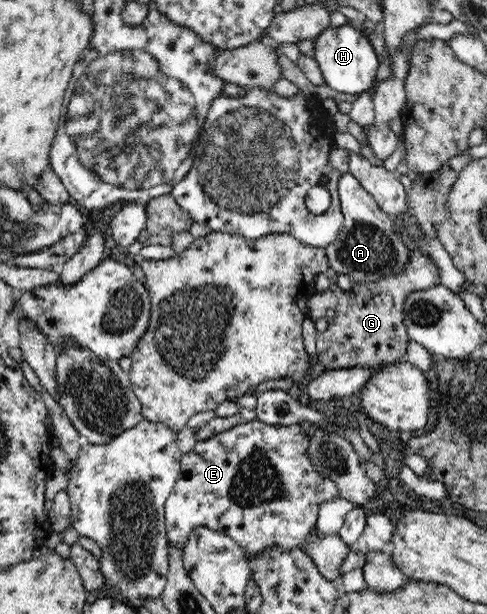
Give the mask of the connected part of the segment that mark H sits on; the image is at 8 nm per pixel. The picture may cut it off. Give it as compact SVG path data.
M344 23L341 26L330 26L324 29L314 40L314 58L322 71L325 84L336 92L346 94L360 94L370 88L376 70L378 70L378 57L367 38L370 27L362 23Z

